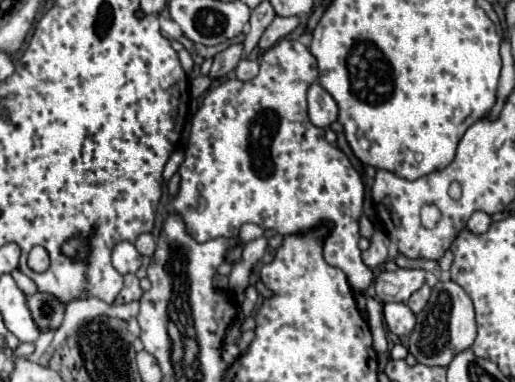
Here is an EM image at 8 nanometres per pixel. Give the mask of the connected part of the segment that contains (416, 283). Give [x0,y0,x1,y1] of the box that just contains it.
[374,269,424,303]

